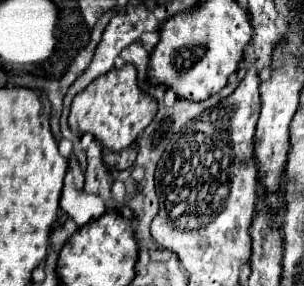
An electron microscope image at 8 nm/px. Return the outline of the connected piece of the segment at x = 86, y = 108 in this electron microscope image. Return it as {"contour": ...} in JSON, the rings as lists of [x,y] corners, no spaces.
{"contour":[[[126,63],[120,69],[112,69],[104,77],[98,77],[94,83],[90,83],[90,87],[74,97],[68,125],[78,133],[92,133],[106,149],[122,151],[134,145],[138,135],[150,125],[156,115],[156,107],[156,99],[140,89],[136,67]]]}

